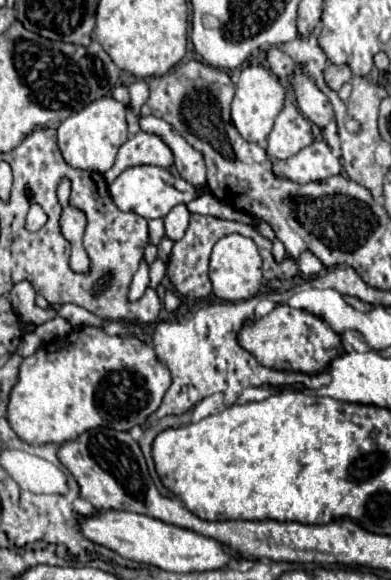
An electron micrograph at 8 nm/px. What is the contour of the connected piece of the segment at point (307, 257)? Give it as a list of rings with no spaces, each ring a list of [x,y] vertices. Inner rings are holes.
[[[302,252],[300,256],[298,256],[298,266],[300,266],[300,270],[306,274],[306,276],[314,276],[314,274],[318,274],[324,266],[322,266],[322,262],[312,254],[312,252]]]

